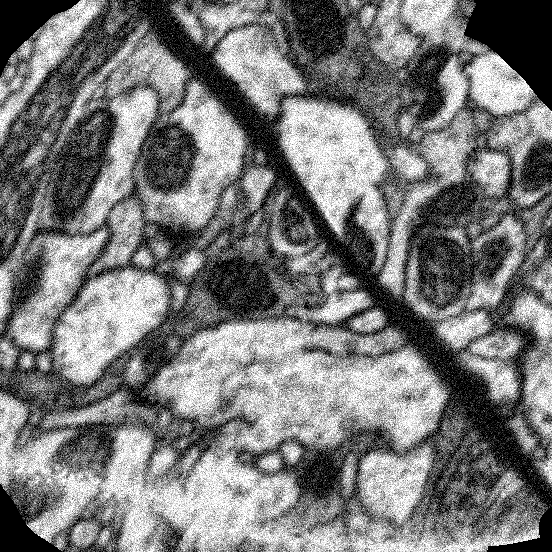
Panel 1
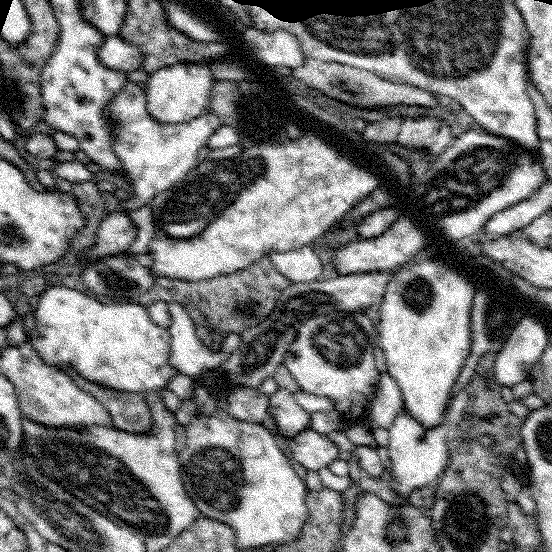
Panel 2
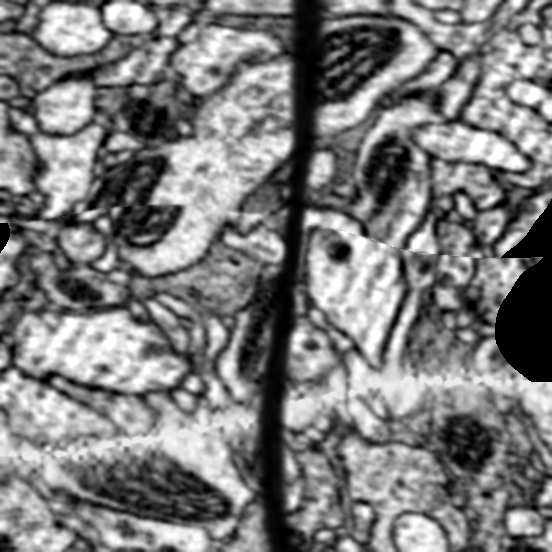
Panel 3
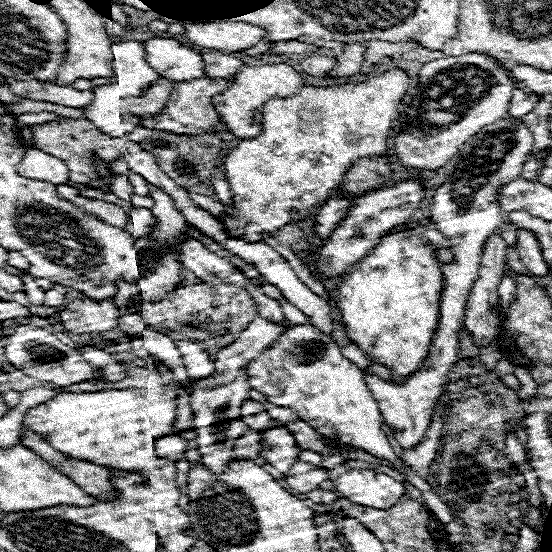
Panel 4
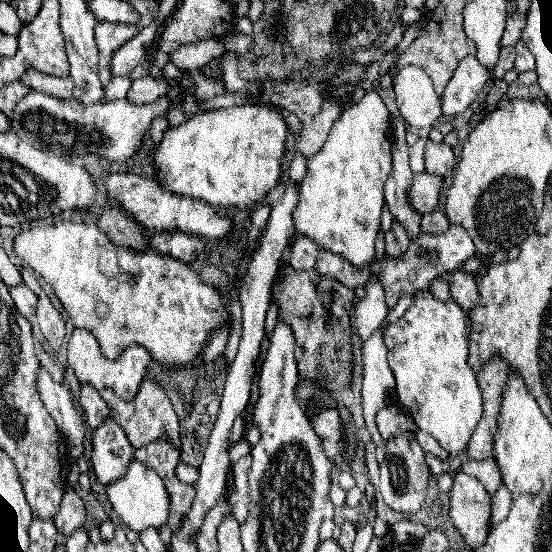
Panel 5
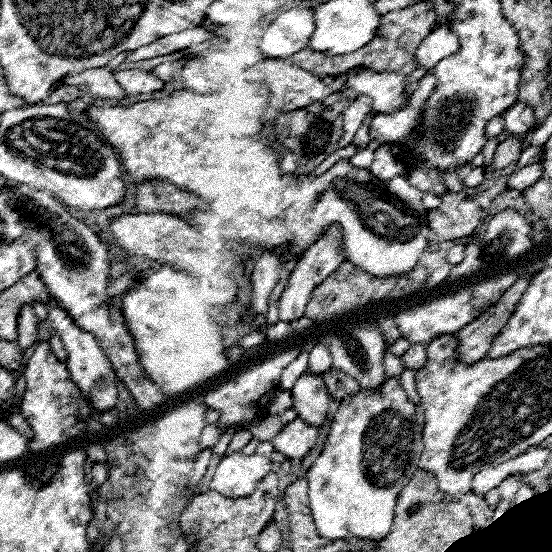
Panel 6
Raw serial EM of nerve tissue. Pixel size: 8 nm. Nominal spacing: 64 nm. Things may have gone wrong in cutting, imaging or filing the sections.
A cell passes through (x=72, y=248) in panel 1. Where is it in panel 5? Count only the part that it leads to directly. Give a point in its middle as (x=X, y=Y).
(x=525, y=448)

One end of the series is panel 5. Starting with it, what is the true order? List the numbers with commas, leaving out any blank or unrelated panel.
5, 4, 6, 3, 2, 1

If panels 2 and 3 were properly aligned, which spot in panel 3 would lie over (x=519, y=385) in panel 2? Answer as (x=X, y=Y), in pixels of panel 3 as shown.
(x=460, y=311)

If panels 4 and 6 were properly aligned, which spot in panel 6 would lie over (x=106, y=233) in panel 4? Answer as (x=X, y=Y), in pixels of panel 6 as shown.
(x=399, y=136)

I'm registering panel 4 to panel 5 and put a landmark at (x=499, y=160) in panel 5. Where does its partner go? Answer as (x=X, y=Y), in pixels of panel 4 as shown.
(x=273, y=536)

